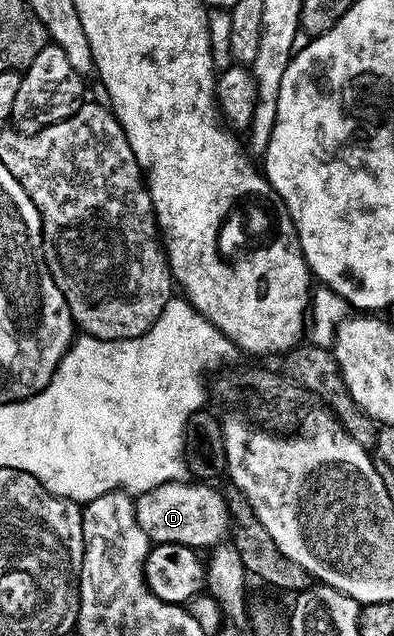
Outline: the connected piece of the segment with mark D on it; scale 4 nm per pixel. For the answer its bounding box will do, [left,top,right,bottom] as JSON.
[135,479,230,551]

